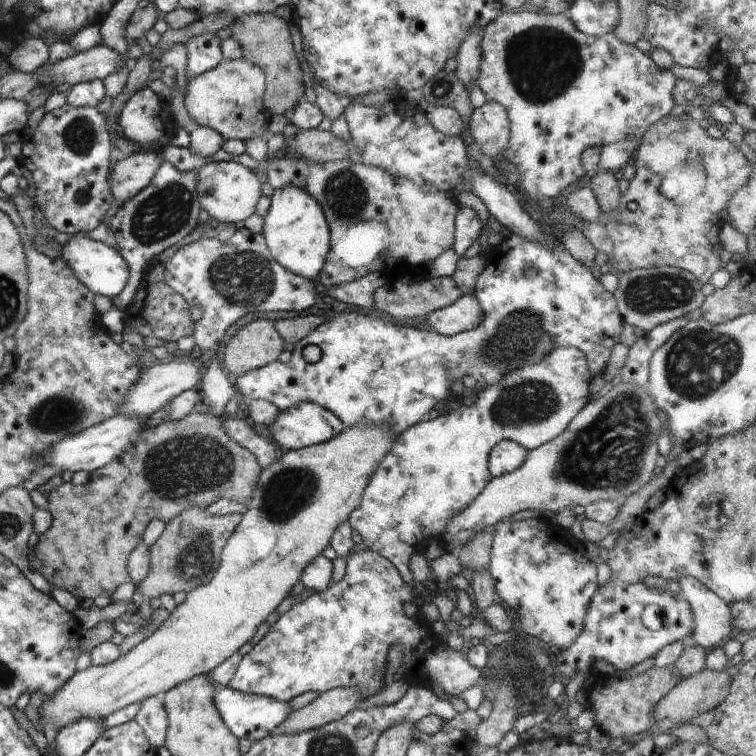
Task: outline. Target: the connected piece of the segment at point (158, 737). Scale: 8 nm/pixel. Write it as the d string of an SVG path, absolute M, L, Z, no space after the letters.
M156 696L144 699L140 704L134 720L142 726L148 742L154 748L158 749L165 744L168 717L166 710L164 710L162 697Z

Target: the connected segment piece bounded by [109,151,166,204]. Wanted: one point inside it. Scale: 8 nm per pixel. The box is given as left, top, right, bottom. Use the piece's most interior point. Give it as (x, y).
(130, 175)

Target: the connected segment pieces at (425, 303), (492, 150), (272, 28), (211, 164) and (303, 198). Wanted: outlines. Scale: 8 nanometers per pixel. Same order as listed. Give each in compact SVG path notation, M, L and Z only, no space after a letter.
M432 277L418 284L396 284L396 288L383 285L372 294L374 307L396 320L416 320L435 310L450 306L461 297L453 277Z
M485 102L470 114L470 134L474 137L480 151L488 158L503 156L508 150L510 140L510 121L508 112L498 102Z
M273 13L244 14L236 17L228 26L248 62L258 65L265 74L267 85L263 94L263 104L270 115L286 114L295 108L300 98L305 97L304 80L300 69L300 55L297 37L292 23L285 21Z
M208 160L200 170L196 172L196 192L201 208L208 211L212 219L221 223L232 223L246 220L255 213L255 206L262 195L261 182L248 167L233 161Z
M284 186L275 190L268 214L264 217L263 235L270 254L280 266L306 280L318 278L331 250L331 233L322 208L308 192L298 186Z

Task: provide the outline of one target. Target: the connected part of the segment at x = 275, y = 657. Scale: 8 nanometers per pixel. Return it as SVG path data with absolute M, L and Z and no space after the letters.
M374 551L350 553L343 559L346 562L346 572L342 580L322 592L313 593L305 600L295 603L290 610L279 616L268 634L260 642L253 644L252 650L241 657L228 688L280 701L290 701L307 690L323 693L334 688L358 688L360 694L367 697L383 688L388 652L394 644L402 646L402 663L410 664L406 673L410 685L431 686L434 682L446 694L461 697L464 690L479 683L480 669L474 668L466 660L465 650L453 650L443 637L434 635L430 624L422 614L418 621L406 616L404 604L414 601L420 588L406 584L392 562Z

